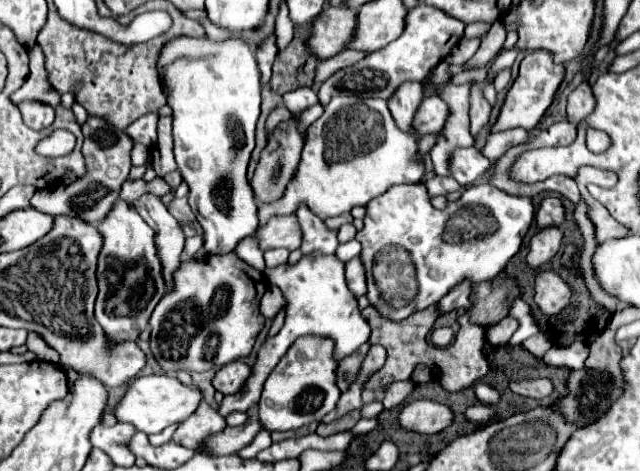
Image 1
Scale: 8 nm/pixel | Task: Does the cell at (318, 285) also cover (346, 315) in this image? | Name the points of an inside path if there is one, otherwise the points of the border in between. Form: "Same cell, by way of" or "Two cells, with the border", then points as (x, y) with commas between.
Same cell, by way of (334, 301)

